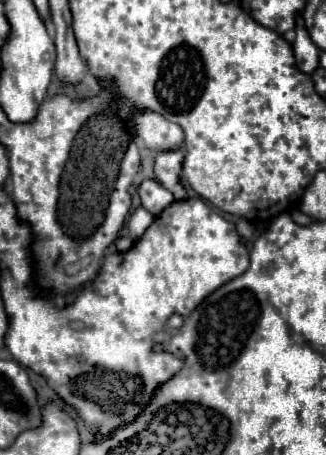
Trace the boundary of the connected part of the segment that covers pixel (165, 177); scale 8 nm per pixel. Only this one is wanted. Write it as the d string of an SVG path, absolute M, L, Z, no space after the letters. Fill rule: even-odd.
M169 150L169 152L159 152L155 158L155 180L173 192L175 200L185 200L187 190L181 184L181 168L183 168L183 152L181 150Z

